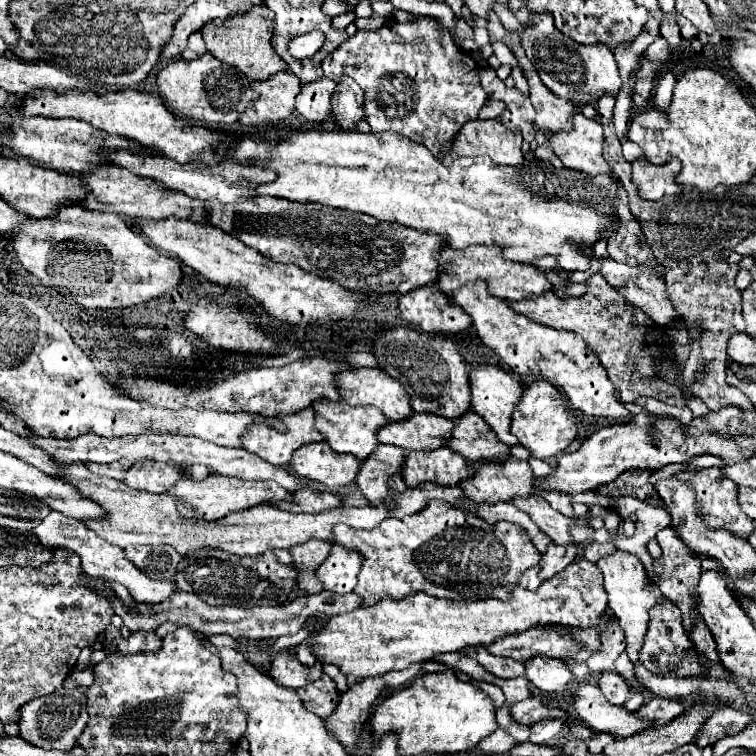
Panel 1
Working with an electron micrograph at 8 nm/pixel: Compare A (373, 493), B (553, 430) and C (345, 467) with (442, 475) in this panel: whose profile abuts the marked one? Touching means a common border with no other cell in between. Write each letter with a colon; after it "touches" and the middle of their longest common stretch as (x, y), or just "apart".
A: touches (403, 461)
B: apart
C: apart

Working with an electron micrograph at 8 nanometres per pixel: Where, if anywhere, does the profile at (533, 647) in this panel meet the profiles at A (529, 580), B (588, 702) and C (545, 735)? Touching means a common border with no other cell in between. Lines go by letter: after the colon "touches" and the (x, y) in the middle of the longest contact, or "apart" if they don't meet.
A: apart
B: apart
C: apart

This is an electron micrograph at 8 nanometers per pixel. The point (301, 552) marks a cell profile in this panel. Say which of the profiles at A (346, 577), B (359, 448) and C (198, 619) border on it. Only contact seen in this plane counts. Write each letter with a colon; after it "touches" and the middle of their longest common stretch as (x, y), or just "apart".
A: touches (319, 565)
B: apart
C: touches (313, 593)

